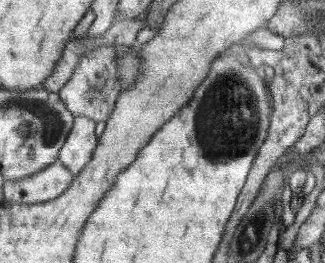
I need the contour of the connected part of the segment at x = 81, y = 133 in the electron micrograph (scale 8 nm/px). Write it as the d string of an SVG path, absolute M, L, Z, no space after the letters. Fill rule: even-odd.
M75 116L72 131L62 146L60 161L78 175L92 161L100 139L96 139L96 122L86 116Z

